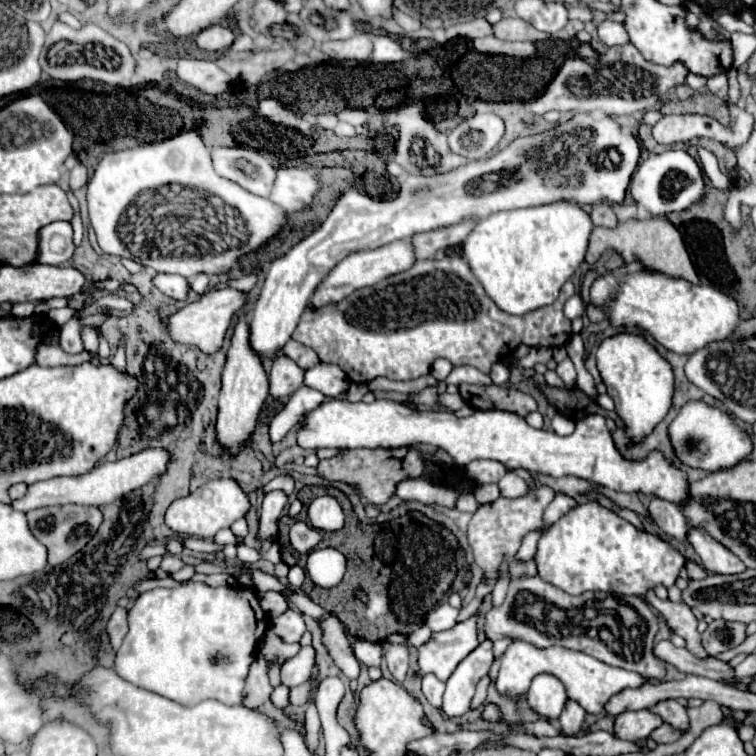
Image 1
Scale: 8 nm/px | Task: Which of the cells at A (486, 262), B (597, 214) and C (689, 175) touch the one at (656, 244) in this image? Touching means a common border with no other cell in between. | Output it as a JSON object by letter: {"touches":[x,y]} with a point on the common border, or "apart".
{"A":{"touches":[588,245]},"B":{"touches":[607,227]},"C":{"touches":[657,214]}}

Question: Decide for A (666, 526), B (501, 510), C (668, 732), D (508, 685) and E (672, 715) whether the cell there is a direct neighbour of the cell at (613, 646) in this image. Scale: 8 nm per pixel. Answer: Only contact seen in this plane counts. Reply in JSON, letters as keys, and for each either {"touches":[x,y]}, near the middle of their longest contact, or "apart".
{"A":"apart","B":{"touches":[523,577]},"C":"apart","D":{"touches":[583,653]},"E":"apart"}

